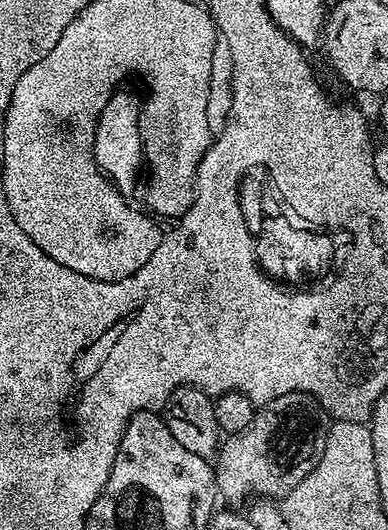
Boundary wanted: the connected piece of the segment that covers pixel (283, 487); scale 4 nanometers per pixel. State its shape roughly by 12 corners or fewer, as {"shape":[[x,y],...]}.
{"shape":[[306,392],[261,405],[221,441],[217,495],[285,498],[331,423]]}

